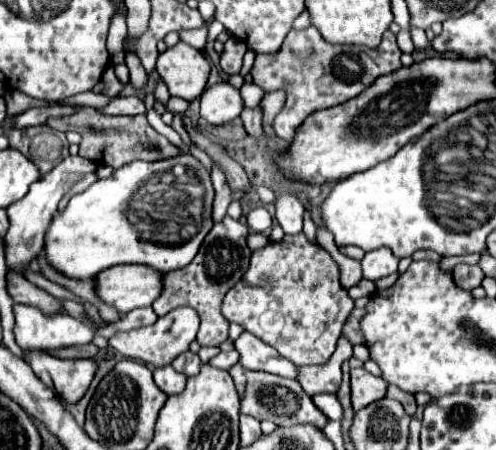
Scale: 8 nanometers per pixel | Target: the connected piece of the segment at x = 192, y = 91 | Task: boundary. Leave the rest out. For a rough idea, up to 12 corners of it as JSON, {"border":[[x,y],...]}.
{"border":[[178,42],[158,56],[158,74],[192,102],[208,82],[204,52]]}

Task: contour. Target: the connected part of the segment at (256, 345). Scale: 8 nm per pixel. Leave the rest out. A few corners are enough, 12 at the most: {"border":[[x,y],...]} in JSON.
{"border":[[254,334],[234,340],[244,368],[296,378],[298,366]]}

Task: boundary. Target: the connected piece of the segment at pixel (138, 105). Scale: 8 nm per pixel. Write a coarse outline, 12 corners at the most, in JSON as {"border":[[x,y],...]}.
{"border":[[118,96],[102,112],[108,116],[144,114],[144,100]]}

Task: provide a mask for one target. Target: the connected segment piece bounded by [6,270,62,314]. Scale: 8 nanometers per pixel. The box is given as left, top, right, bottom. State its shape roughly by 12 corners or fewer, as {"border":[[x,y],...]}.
{"border":[[14,270],[6,290],[16,304],[38,306],[46,314],[62,310],[58,298],[30,284]]}

